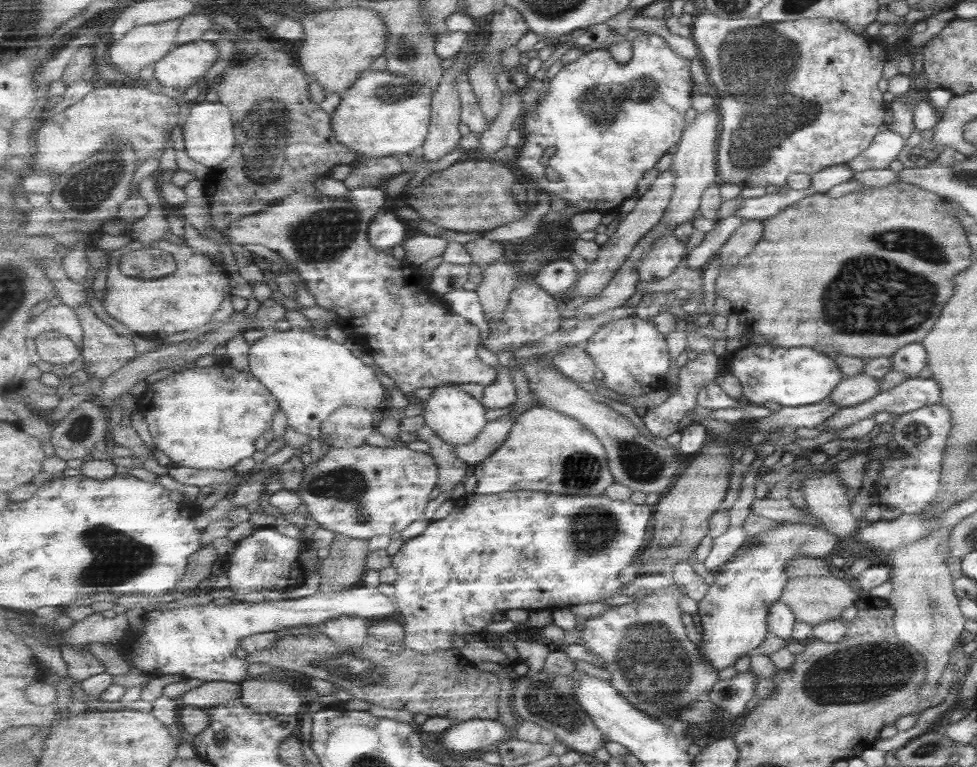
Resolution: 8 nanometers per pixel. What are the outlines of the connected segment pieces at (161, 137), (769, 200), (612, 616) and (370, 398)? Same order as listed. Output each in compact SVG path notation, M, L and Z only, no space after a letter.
M117 84L94 87L81 100L42 121L34 135L37 148L33 151L34 172L49 171L60 175L73 165L97 155L109 144L133 146L139 165L149 158L160 159L167 146L173 144L171 132L181 124L179 105L173 98L150 92L147 88L127 88Z
M809 186L805 189L794 190L789 187L781 187L775 193L767 193L762 197L743 199L738 209L737 216L746 220L765 221L768 218L777 216L785 208L793 203L799 202L806 196L817 194L816 190Z
M672 584L666 590L659 589L653 590L649 595L637 596L637 600L631 604L622 605L619 607L609 607L602 615L599 617L594 617L592 619L587 619L582 621L582 644L587 647L589 652L592 652L594 656L598 656L602 660L602 666L604 670L610 672L612 685L627 699L631 704L634 704L637 708L642 709L649 716L654 716L658 718L661 722L665 724L672 724L676 722L676 714L682 712L684 708L691 706L695 702L699 702L704 699L708 699L710 692L714 689L714 686L718 684L719 671L711 664L708 663L703 657L700 648L695 644L695 640L691 640L691 636L687 636L687 624L683 622L683 610L679 606L679 598L685 597L685 587L681 587L681 584Z
M308 330L267 331L249 351L250 373L258 378L279 401L293 430L321 439L322 424L335 411L347 405L386 409L389 392L377 372L357 358L345 343Z

